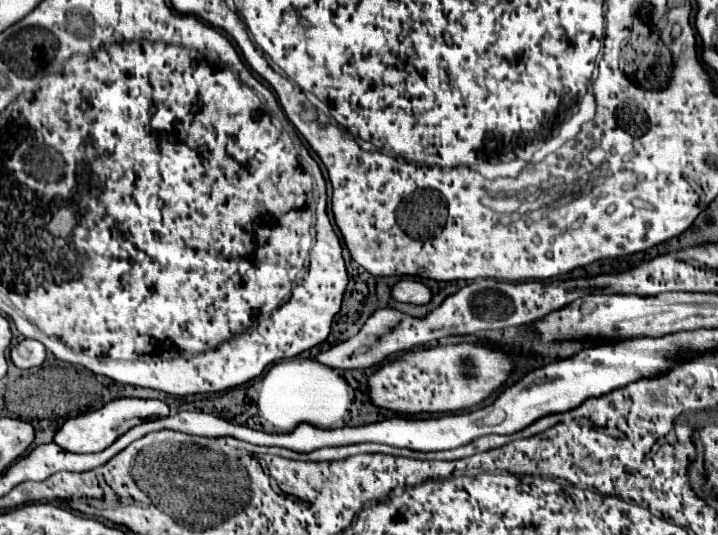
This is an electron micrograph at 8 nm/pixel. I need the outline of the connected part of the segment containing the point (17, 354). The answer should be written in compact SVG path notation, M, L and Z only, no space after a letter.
M24 339L16 347L10 349L10 357L12 357L14 365L20 369L38 367L46 359L46 347L36 339Z

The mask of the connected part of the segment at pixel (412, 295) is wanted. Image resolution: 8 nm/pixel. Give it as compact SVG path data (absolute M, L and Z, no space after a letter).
M400 279L392 287L392 297L400 303L426 305L432 301L432 289L420 279Z

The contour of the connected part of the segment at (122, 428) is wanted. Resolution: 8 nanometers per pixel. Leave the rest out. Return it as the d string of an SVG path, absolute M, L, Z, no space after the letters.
M122 397L122 399L114 399L114 401L106 403L98 411L78 415L78 417L70 417L56 431L54 443L58 443L64 451L72 451L72 453L98 453L98 451L104 451L106 447L110 447L118 437L122 437L128 429L136 427L138 423L158 419L158 417L166 417L166 415L170 415L170 409L168 409L168 405L164 401Z

